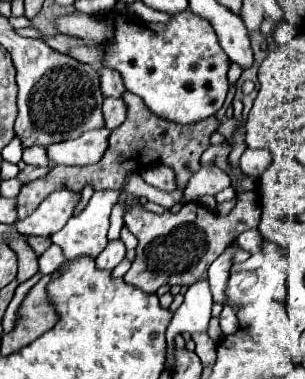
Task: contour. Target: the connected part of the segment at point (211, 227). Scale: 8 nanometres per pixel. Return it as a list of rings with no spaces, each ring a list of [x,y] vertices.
[[[124,191],[120,195],[122,203],[128,205],[124,213],[124,225],[138,239],[136,261],[124,275],[124,279],[128,279],[128,285],[138,287],[144,293],[156,293],[160,285],[190,287],[200,281],[212,261],[224,253],[224,247],[228,247],[228,243],[232,243],[242,231],[256,229],[260,223],[258,195],[254,191],[246,191],[238,193],[236,197],[236,207],[226,217],[216,215],[200,203],[186,203],[184,209],[180,209],[180,213],[176,215],[170,211],[166,211],[164,215],[156,215],[142,209],[140,201]]]

